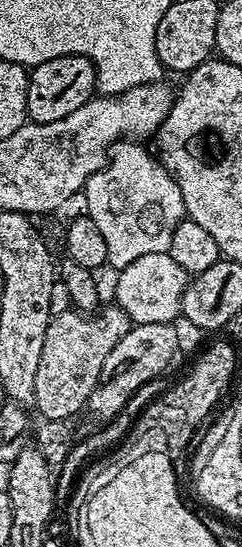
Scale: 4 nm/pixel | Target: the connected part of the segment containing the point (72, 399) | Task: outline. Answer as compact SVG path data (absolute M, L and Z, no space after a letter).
M115 303L106 305L95 315L75 308L67 309L64 313L55 314L46 327L42 359L38 363L38 379L34 379L34 409L37 414L41 413L40 417L44 421L67 421L74 418L79 409L83 410L87 406L88 396L100 382L106 355L110 355L110 351L114 351L114 343L128 333L130 322L126 311L122 311Z

